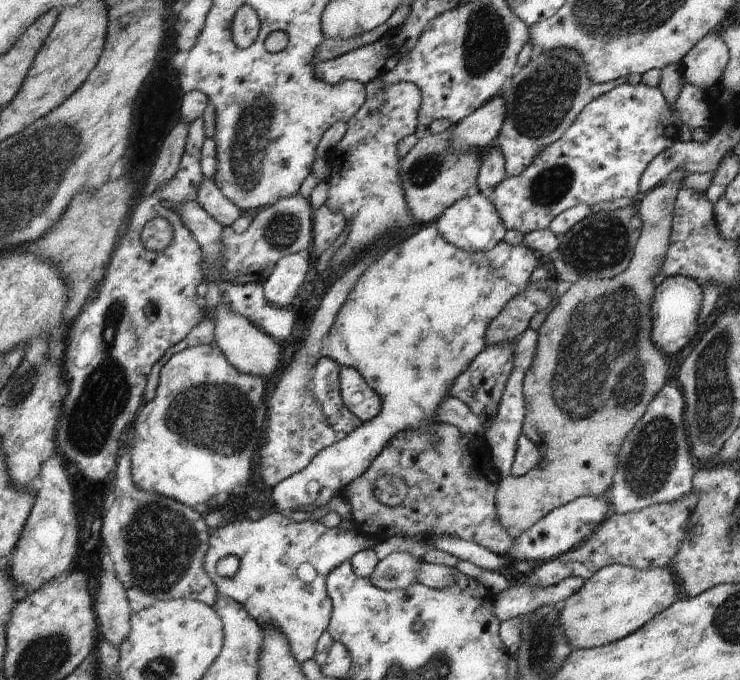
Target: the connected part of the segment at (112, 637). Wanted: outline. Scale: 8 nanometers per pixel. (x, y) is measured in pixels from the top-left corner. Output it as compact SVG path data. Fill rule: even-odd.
M105 570L98 576L98 590L94 602L94 614L99 623L99 635L104 636L117 649L130 632L133 610L128 604L124 587L114 570Z

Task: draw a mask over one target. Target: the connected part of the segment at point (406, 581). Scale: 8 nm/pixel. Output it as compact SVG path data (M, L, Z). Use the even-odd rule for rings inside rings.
M394 552L386 558L378 561L370 582L376 588L385 591L391 591L402 588L408 588L416 584L416 574L418 574L418 564L423 562L414 558L408 552Z

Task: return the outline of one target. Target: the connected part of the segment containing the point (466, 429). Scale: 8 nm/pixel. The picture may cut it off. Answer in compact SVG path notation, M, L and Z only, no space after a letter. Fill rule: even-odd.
M448 397L436 409L432 423L448 423L461 432L479 435L485 433L482 420L458 398Z

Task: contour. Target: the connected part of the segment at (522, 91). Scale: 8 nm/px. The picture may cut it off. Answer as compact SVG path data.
M556 48L535 54L522 70L509 78L500 94L504 98L506 114L494 145L504 157L507 176L522 174L541 150L562 138L589 102L626 82L627 78L618 78L604 84L592 84L586 74L586 64L576 50Z

